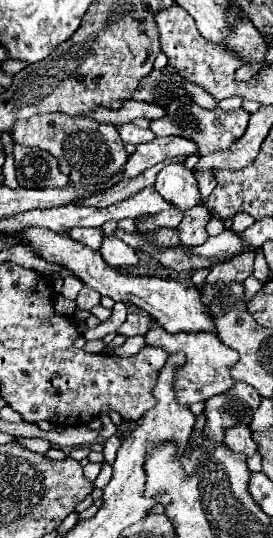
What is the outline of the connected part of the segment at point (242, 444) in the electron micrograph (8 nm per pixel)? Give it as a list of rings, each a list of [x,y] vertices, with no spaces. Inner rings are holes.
[[[235,425],[231,429],[227,429],[225,433],[225,441],[227,447],[235,453],[245,453],[245,455],[253,455],[257,451],[257,445],[251,437],[251,429],[247,425]]]

